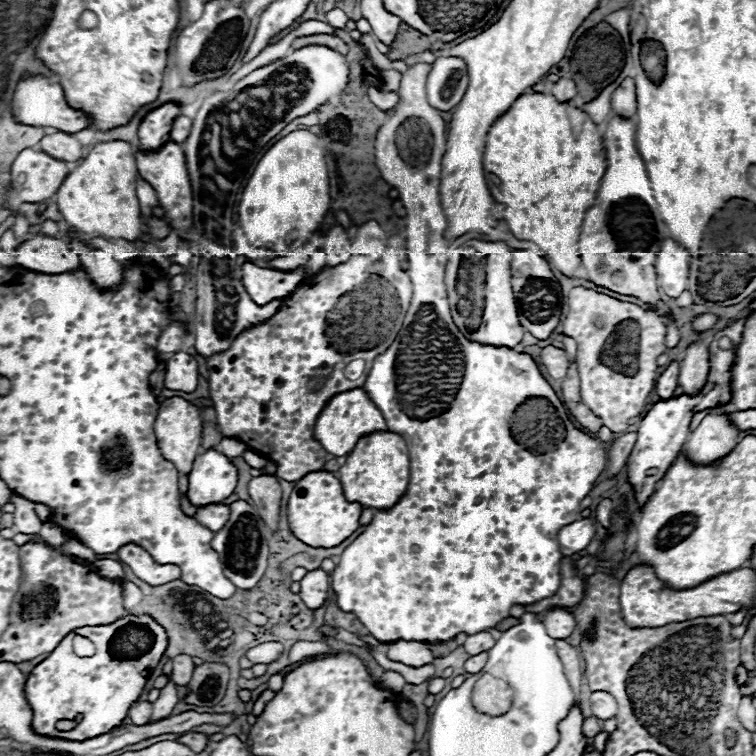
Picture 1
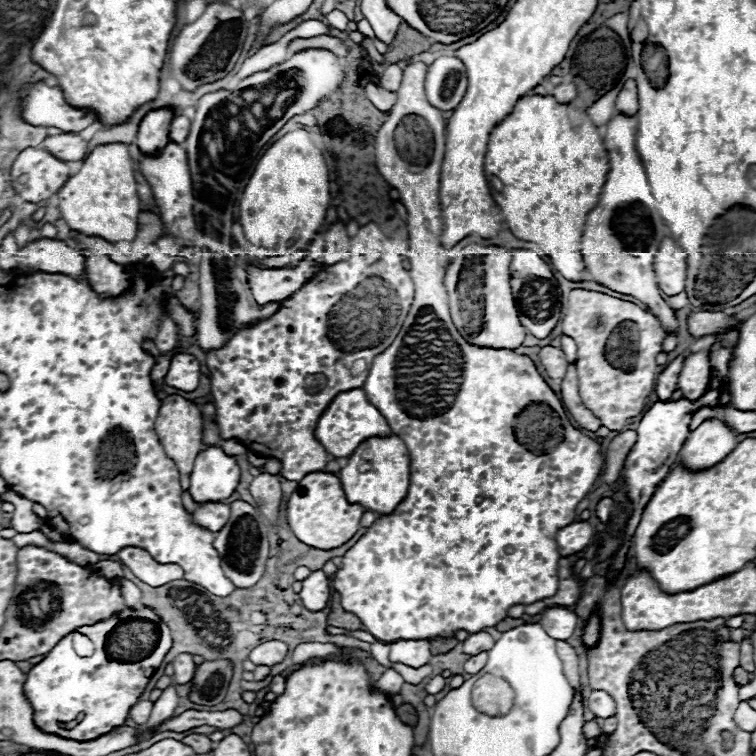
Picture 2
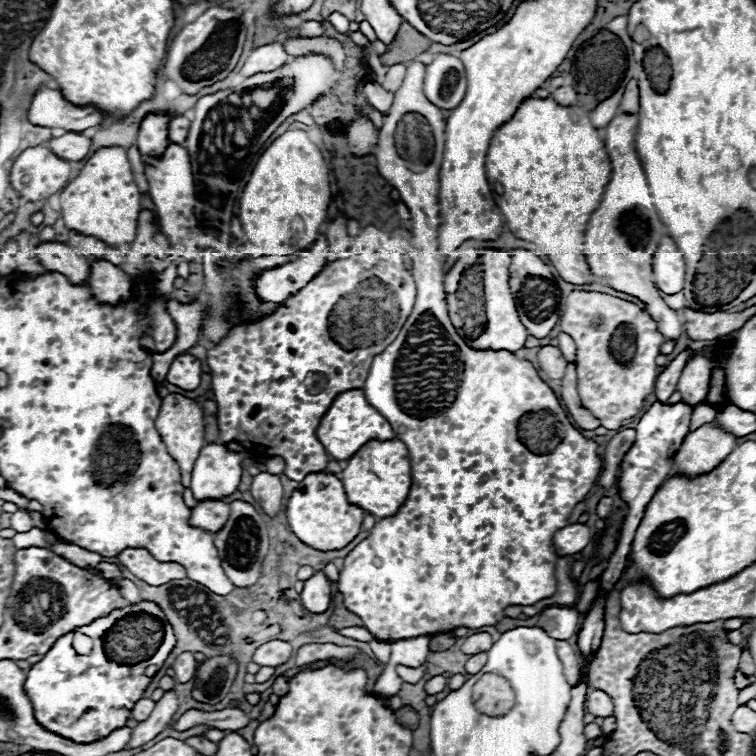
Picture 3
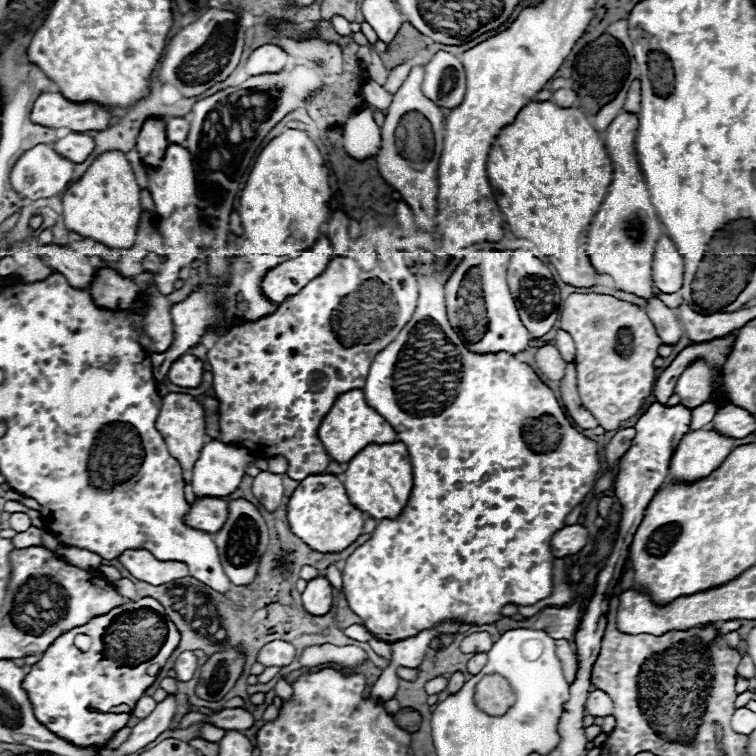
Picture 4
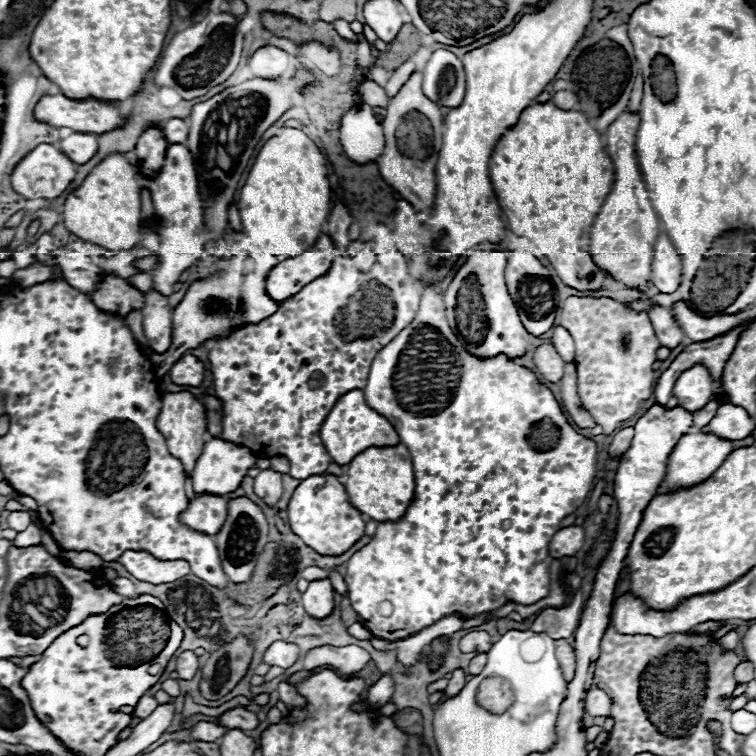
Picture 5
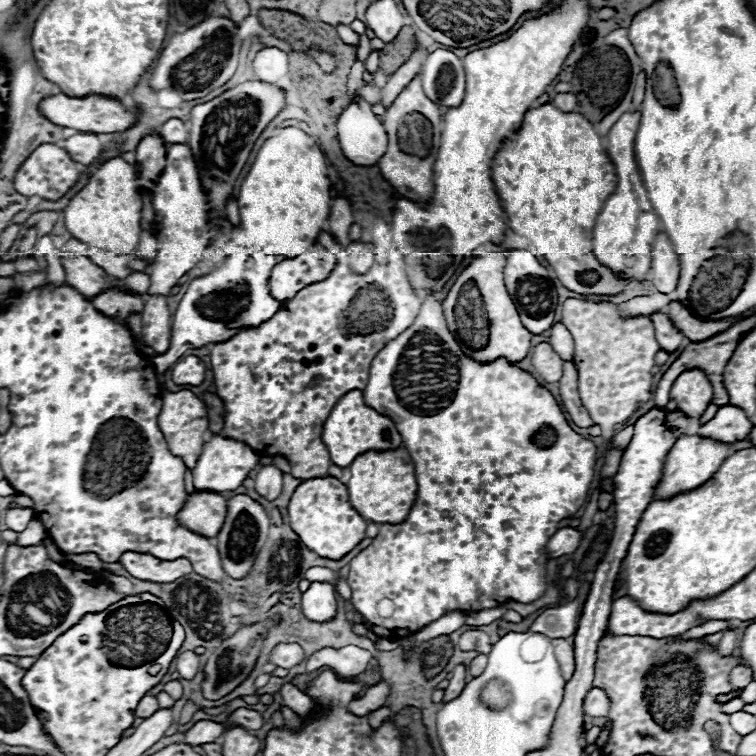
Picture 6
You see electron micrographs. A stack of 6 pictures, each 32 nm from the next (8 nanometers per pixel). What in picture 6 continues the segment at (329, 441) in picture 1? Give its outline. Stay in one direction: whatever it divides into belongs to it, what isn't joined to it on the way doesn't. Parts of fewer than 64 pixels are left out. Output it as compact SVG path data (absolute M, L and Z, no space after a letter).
M352 390L336 402L336 406L332 408L332 412L324 424L322 440L330 452L332 464L336 464L340 468L350 466L356 456L360 456L368 450L396 450L396 448L404 446L402 436L396 430L396 424L388 416L366 406L360 390Z

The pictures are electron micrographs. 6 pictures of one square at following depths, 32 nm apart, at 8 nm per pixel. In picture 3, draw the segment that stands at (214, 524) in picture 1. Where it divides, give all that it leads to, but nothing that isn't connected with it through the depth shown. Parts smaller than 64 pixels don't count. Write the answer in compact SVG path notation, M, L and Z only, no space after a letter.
M200 500L190 512L190 526L202 528L206 532L218 532L230 516L230 506L222 500Z

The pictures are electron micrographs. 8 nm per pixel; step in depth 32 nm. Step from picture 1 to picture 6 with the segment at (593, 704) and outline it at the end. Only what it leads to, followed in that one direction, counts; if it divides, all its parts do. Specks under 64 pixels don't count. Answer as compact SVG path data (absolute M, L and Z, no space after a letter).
M592 688L588 692L588 696L584 696L584 714L592 716L592 718L598 718L598 716L608 716L608 710L610 710L610 700L608 696L598 690L598 688Z

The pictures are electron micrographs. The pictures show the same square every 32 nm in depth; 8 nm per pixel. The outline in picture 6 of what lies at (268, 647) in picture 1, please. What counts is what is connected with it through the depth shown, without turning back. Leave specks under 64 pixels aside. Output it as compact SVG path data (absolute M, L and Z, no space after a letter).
M278 644L272 652L270 662L280 668L292 668L292 666L304 662L304 658L306 658L306 654L298 644Z

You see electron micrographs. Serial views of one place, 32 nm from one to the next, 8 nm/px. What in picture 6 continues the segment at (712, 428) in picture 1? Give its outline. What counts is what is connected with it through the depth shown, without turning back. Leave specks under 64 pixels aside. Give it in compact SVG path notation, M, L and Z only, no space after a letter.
M682 436L680 440L676 440L676 444L670 448L670 452L664 460L662 478L658 480L652 498L654 500L658 500L658 498L666 500L666 498L672 498L680 492L690 492L690 490L698 488L700 484L704 484L706 480L710 480L712 474L726 460L728 446L730 444L720 444L720 442L710 440L710 438L700 438L700 436Z

